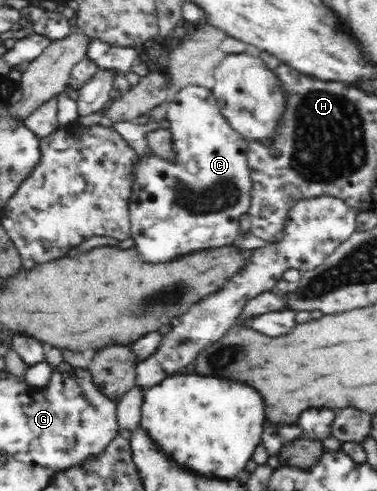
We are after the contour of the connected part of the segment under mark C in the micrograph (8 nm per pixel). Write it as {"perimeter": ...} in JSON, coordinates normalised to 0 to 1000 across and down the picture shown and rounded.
{"perimeter":[[[538,175],[483,179],[443,214],[443,240],[456,275],[454,330],[419,314],[393,310],[350,338],[350,395],[342,407],[342,446],[355,507],[371,530],[427,538],[467,532],[477,521],[523,511],[615,499],[642,475],[637,440],[660,430],[668,413],[671,371],[655,334],[658,289],[631,275],[586,230],[565,187]]]}

